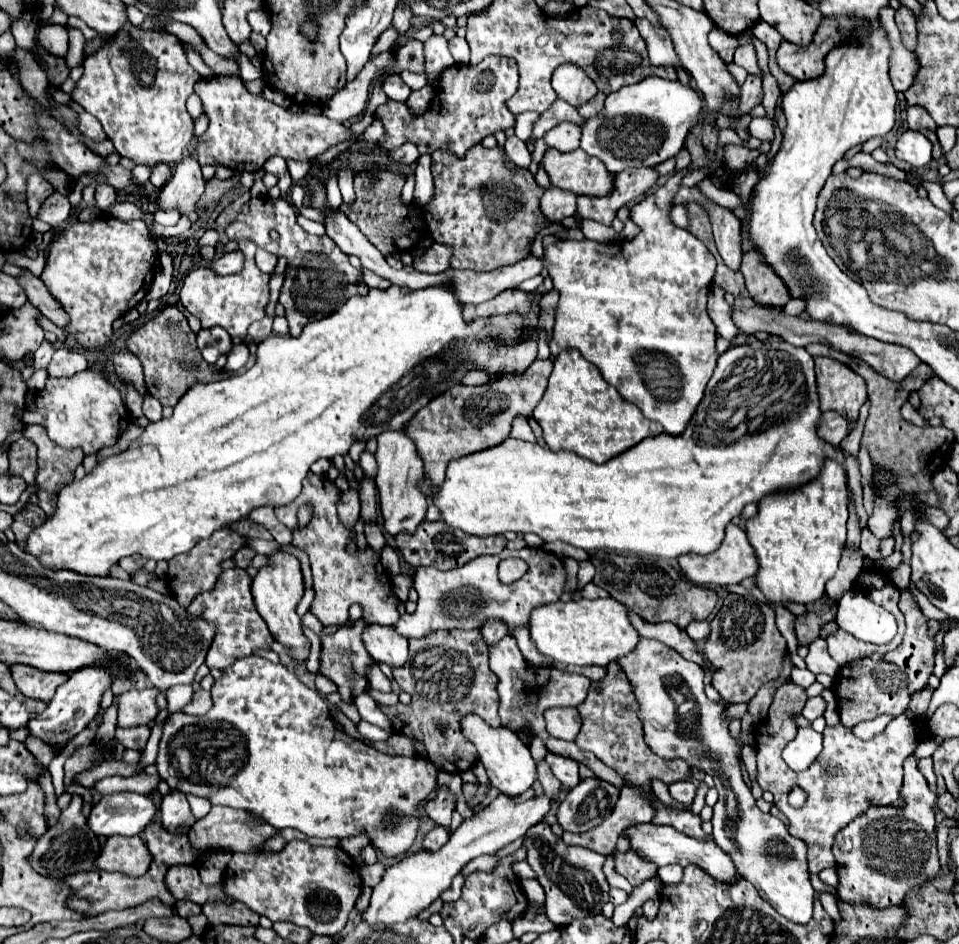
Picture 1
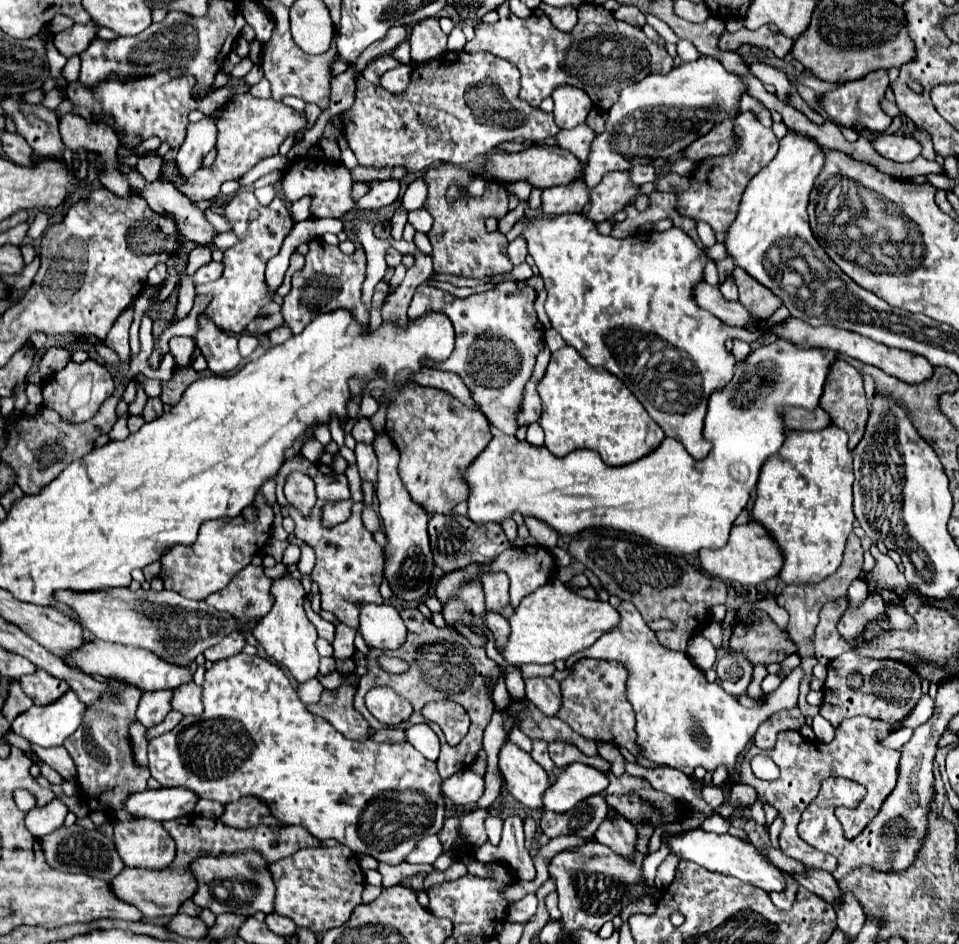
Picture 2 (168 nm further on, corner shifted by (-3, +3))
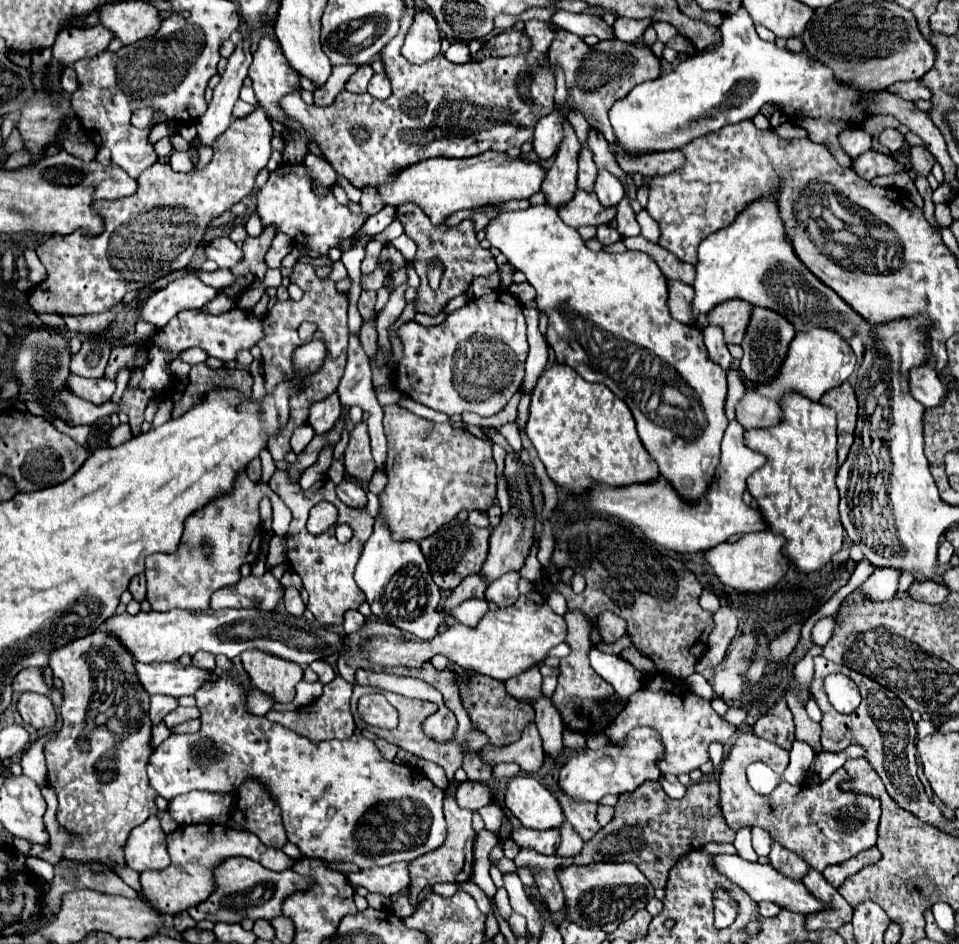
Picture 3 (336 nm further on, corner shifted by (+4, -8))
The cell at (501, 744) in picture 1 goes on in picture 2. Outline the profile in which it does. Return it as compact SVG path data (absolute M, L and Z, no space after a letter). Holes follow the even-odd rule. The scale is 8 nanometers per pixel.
M508 743L500 751L500 771L508 793L530 809L542 809L542 795L550 787L548 773L530 757L530 753Z

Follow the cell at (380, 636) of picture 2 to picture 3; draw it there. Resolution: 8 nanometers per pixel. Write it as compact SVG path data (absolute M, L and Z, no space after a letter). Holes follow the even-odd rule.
M347 610L347 612L345 612L345 622L343 622L345 632L361 630L363 626L365 626L365 616L363 616L359 610Z

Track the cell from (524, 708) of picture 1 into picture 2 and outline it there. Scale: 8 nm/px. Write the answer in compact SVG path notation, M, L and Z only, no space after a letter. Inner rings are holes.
M486 611L484 625L492 631L494 641L500 647L506 641L506 637L508 637L508 621L500 613L496 613L496 611Z

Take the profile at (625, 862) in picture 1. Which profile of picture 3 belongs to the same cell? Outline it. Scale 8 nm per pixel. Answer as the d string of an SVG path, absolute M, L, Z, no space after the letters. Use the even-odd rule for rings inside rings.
M559 786L553 788L553 794L557 796L567 822L571 822L573 828L575 828L575 832L585 842L589 842L601 830L601 826L597 822L597 804L591 804L591 802L573 802L565 794L561 794Z

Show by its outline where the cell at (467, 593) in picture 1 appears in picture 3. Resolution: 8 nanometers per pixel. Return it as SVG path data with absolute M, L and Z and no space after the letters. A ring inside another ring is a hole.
M507 572L503 578L499 578L490 584L485 590L485 599L494 602L499 608L507 608L519 598L519 584L521 574L519 572Z

